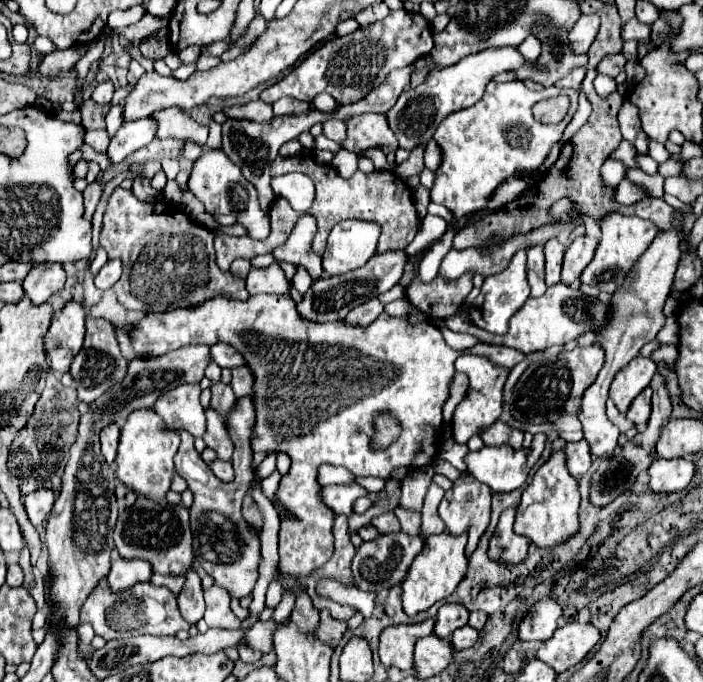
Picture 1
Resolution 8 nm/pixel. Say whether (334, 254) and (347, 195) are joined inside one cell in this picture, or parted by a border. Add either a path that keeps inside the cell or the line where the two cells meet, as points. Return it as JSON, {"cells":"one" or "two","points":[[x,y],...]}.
{"cells":"two","points":[[322,256],[327,246],[329,233],[333,230],[333,227],[337,223],[349,219],[370,221],[380,225],[380,237],[376,248],[377,253]]}

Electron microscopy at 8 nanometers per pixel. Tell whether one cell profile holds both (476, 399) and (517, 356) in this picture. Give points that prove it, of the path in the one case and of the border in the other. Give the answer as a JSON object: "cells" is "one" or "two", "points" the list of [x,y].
{"cells":"two","points":[[469,352],[476,356],[486,357],[492,360],[494,364],[507,368],[510,372]]}

